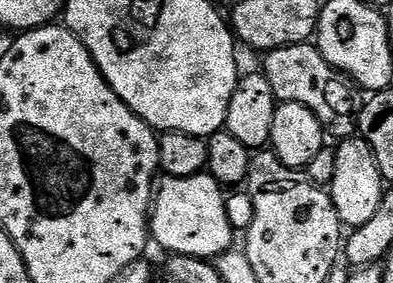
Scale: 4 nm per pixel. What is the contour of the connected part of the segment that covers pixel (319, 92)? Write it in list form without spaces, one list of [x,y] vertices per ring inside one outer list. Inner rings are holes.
[[[313,42],[277,47],[274,51],[265,52],[264,59],[266,59],[264,74],[272,85],[272,93],[278,103],[295,103],[312,109],[312,113],[316,113],[316,117],[327,132],[333,138],[335,135],[335,140],[351,138],[358,131],[358,117],[364,102],[359,88],[354,80],[350,79],[343,71],[338,71],[332,65],[328,65],[328,61],[324,61],[324,57],[318,52],[317,46]]]

